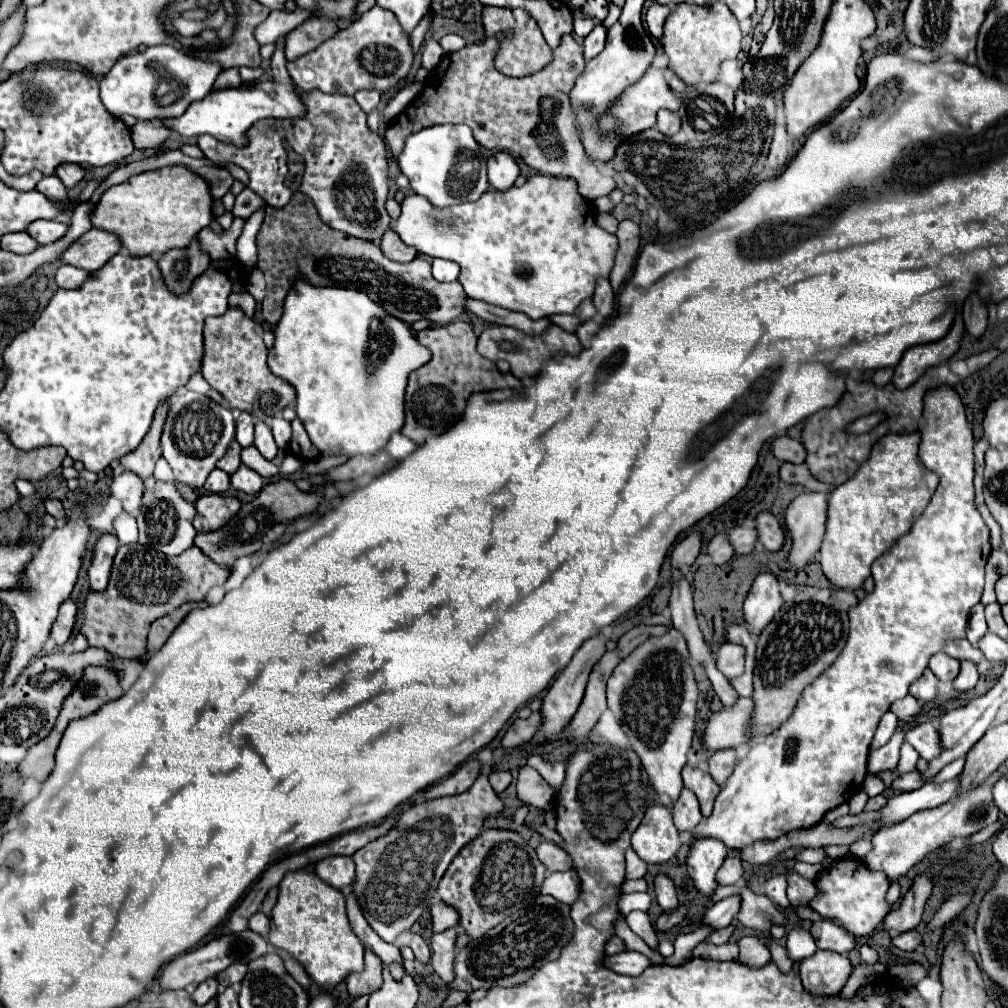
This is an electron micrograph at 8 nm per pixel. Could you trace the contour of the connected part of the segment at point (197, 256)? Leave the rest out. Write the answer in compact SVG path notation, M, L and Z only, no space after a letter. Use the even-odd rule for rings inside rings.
M195 238L187 248L165 252L159 258L159 268L169 290L183 294L189 290L191 282L207 270L209 260L209 254L201 248L199 240Z

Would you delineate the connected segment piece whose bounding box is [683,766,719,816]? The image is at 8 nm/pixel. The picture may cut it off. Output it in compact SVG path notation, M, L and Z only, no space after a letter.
M685 766L683 768L683 782L685 782L685 788L689 788L699 798L701 814L709 816L713 812L713 802L719 792L719 786L715 784L715 780L699 768Z

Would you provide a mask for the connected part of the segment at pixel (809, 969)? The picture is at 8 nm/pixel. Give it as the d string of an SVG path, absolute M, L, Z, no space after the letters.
M817 950L813 956L799 962L799 976L803 988L811 996L835 996L845 986L851 974L851 962L847 956L827 950Z

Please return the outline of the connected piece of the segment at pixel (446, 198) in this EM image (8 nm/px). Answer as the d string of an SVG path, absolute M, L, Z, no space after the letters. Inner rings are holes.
M437 124L437 126L429 126L429 128L423 128L423 130L411 134L407 138L405 148L399 154L397 162L399 162L401 172L409 178L411 188L417 194L421 194L427 200L431 200L431 204L437 206L437 208L449 208L449 206L455 206L455 204L475 202L481 194L485 194L489 190L487 172L485 172L485 168L481 168L479 178L477 178L477 196L467 196L467 198L451 196L449 182L447 180L451 176L451 170L459 162L459 154L463 154L465 150L471 150L471 152L477 152L479 150L479 144L475 142L471 130L465 124L457 124L457 126L455 124Z

